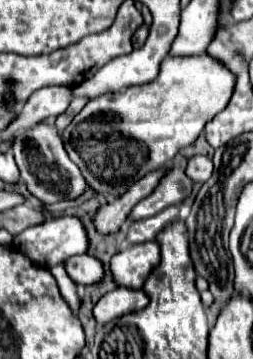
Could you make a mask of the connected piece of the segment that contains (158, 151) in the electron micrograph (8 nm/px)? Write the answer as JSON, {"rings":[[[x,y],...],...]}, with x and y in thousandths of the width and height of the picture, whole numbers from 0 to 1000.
{"rings":[[[822,150],[743,156],[743,162],[664,156],[648,162],[617,223],[553,240],[514,240],[474,262],[419,262],[356,279],[324,301],[324,312],[285,334],[285,345],[253,362],[245,396],[285,451],[300,451],[324,490],[340,496],[348,518],[387,540],[435,540],[443,552],[466,552],[522,513],[538,513],[545,496],[656,462],[719,412],[767,401],[806,345],[893,301],[925,234],[933,234],[925,206]]]}

